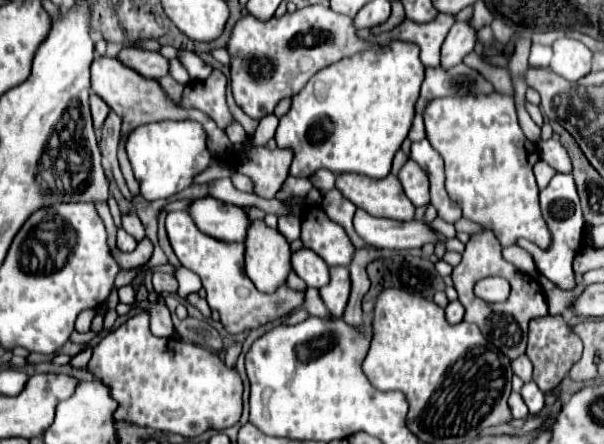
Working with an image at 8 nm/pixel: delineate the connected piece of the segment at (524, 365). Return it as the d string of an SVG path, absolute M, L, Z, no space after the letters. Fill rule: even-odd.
M520 356L512 362L512 370L516 376L522 378L522 382L530 382L532 380L532 362L528 356Z

